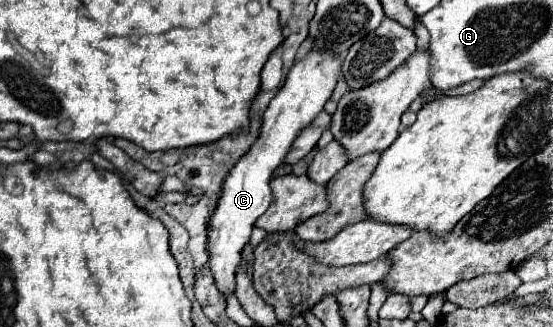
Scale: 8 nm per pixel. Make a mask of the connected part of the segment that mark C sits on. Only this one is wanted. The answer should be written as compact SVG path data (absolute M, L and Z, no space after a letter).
M309 51L299 63L295 63L287 73L285 85L271 99L263 115L259 137L253 141L249 151L237 161L233 171L229 171L227 179L223 181L219 205L213 215L209 233L209 253L211 253L209 267L221 293L235 289L235 271L237 265L241 263L241 249L251 237L255 219L263 211L267 211L271 203L269 181L273 177L273 171L285 161L285 155L287 151L291 151L291 145L297 139L299 131L303 131L309 123L313 123L313 119L323 111L323 105L329 101L335 89L339 71L341 71L339 59L331 53Z

